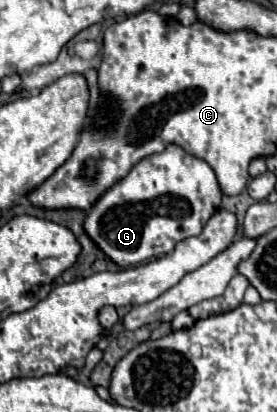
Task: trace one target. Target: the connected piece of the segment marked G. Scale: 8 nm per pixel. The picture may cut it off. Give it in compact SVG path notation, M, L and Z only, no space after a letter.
M169 144L163 152L151 154L137 162L131 172L115 182L87 210L83 228L99 250L121 268L171 254L177 240L199 236L207 220L219 210L223 192L213 168L185 152L177 144Z

